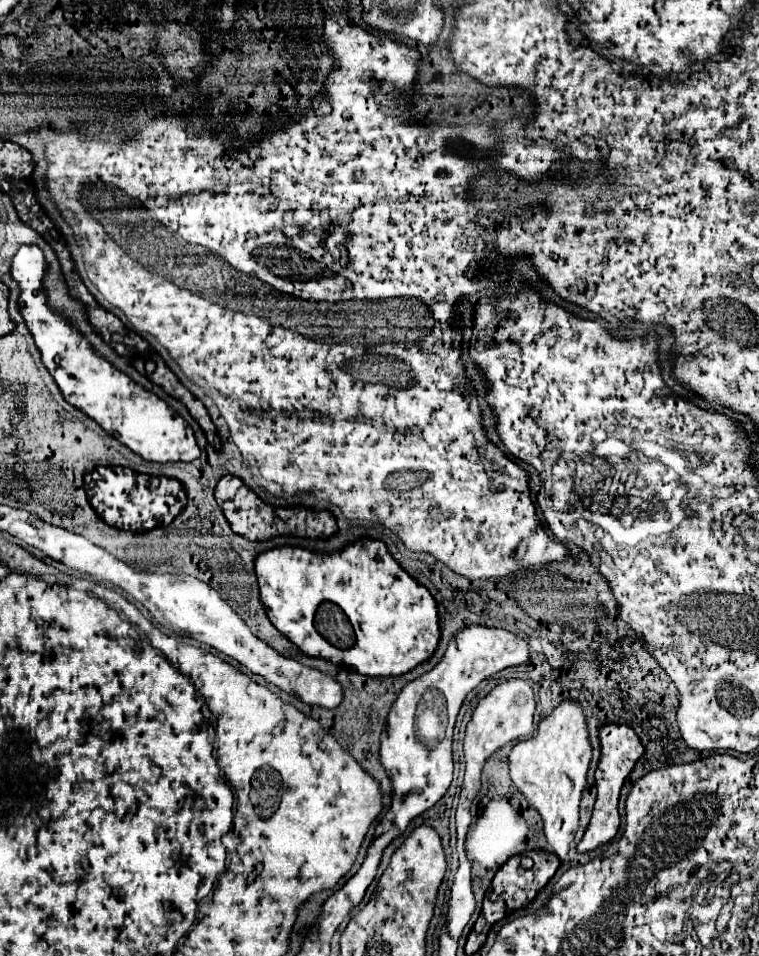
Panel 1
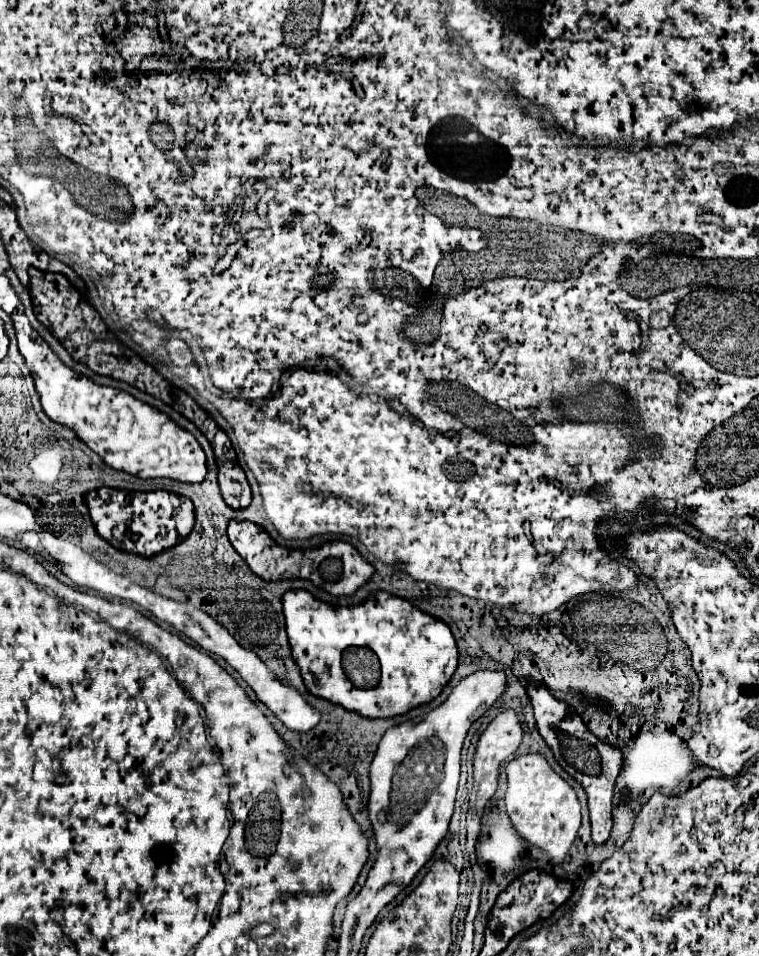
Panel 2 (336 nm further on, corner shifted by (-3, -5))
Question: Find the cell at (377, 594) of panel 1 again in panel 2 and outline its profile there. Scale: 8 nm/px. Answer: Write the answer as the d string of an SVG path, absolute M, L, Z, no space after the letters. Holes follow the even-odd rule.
M288 591L284 595L286 633L292 647L292 659L300 667L306 689L320 699L354 711L362 717L396 717L418 705L430 703L442 693L456 671L458 649L450 627L440 619L412 607L408 601L378 591L366 603L354 609L332 607L314 599L308 591Z

